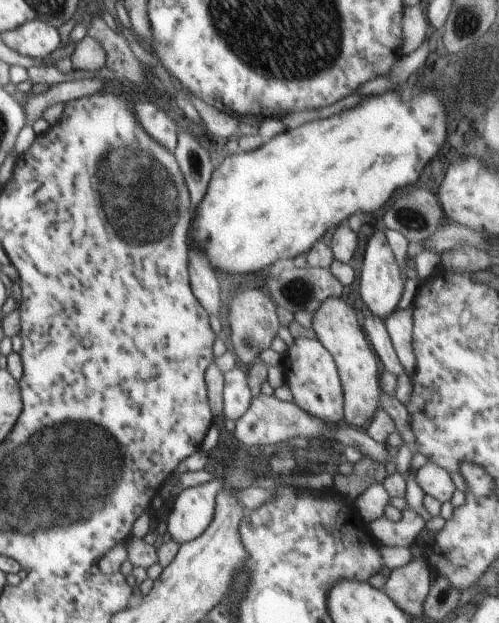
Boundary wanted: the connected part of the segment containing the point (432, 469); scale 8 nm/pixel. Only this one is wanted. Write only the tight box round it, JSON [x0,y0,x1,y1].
[416,462,456,503]

